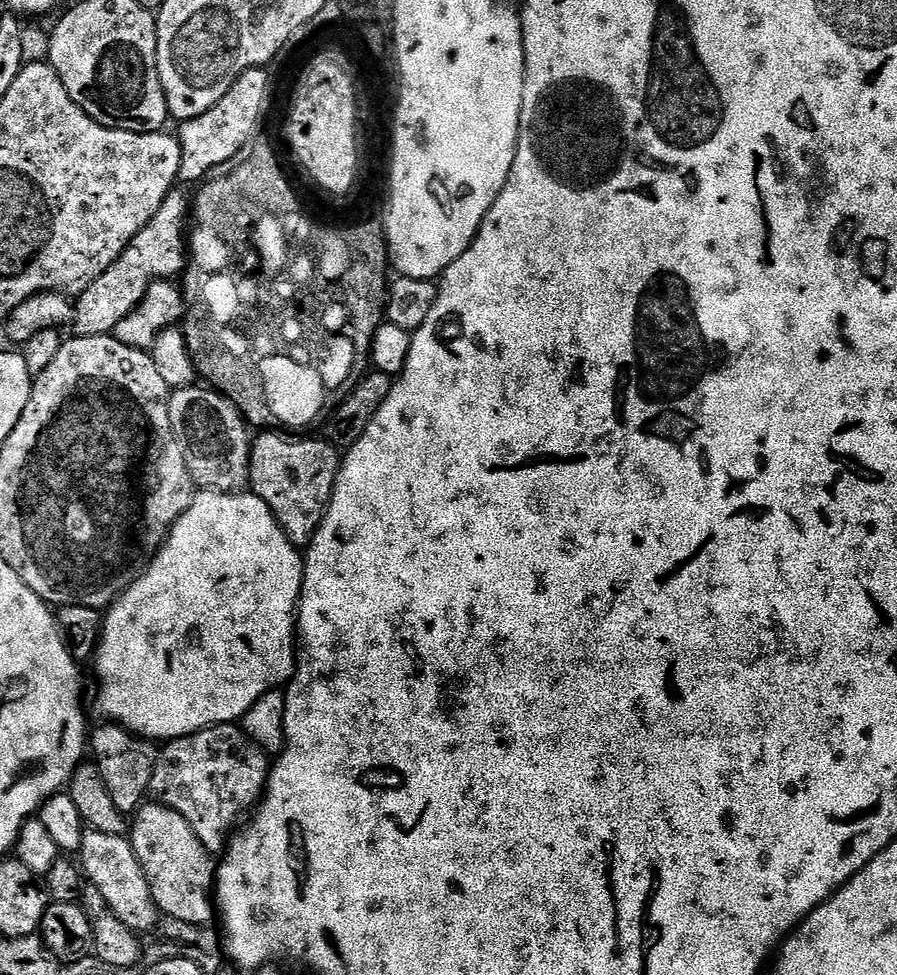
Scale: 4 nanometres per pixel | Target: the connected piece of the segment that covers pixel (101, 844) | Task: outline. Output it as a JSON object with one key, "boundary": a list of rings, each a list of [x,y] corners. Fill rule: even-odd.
{"boundary":[[[88,828],[80,843],[78,863],[84,870],[91,887],[97,888],[106,898],[106,902],[122,922],[137,934],[145,934],[156,924],[158,909],[152,897],[150,882],[138,862],[128,836],[102,834],[98,830]]]}

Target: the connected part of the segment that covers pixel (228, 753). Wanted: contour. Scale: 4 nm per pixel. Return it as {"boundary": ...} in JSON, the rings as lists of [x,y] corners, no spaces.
{"boundary":[[[239,723],[215,724],[189,736],[169,740],[159,749],[150,792],[159,803],[178,810],[178,814],[190,822],[208,852],[220,854],[227,849],[228,841],[232,839],[241,821],[259,805],[268,786],[269,771],[268,753],[244,733]]]}

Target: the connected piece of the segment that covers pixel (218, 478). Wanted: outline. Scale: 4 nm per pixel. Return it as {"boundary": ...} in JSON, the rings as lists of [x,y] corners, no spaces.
{"boundary":[[[177,388],[169,395],[170,422],[182,450],[186,454],[186,466],[197,489],[209,492],[242,492],[249,487],[250,460],[252,458],[253,433],[244,416],[219,390],[200,388]]]}

